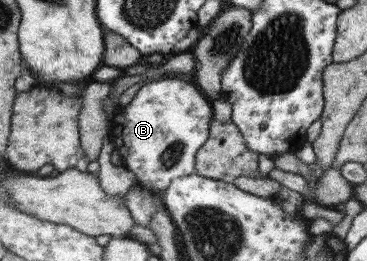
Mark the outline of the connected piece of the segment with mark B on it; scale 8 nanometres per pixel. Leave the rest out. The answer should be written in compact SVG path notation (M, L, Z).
M167 77L147 82L136 91L128 106L115 111L109 124L110 140L119 153L123 167L134 174L137 185L142 189L160 195L171 179L194 173L196 150L206 141L213 117L212 109L206 101L207 98L200 94L198 87L176 77Z

